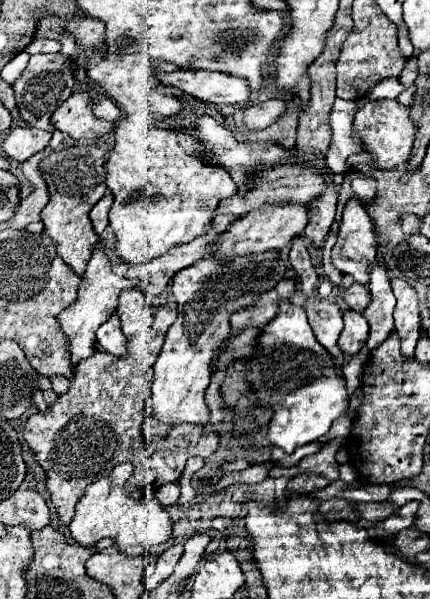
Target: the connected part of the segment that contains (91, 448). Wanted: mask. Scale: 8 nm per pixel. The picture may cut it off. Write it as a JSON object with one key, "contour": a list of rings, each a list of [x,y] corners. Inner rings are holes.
{"contour":[[[158,306],[154,314],[156,320],[162,322],[154,322],[150,334],[136,334],[134,338],[128,338],[124,356],[114,356],[96,346],[90,358],[76,364],[68,392],[62,394],[46,414],[30,416],[24,426],[24,440],[48,474],[46,488],[62,524],[70,524],[84,488],[98,478],[108,476],[116,464],[134,464],[136,472],[128,484],[128,490],[136,498],[150,498],[156,494],[160,484],[180,480],[190,456],[208,458],[220,444],[220,436],[216,432],[204,432],[204,426],[200,424],[180,422],[172,426],[172,436],[158,438],[152,446],[144,442],[142,420],[146,416],[146,408],[150,406],[148,384],[154,376],[152,364],[156,364],[164,336],[176,320],[176,308]],[[140,480],[144,490],[136,486]]]}

